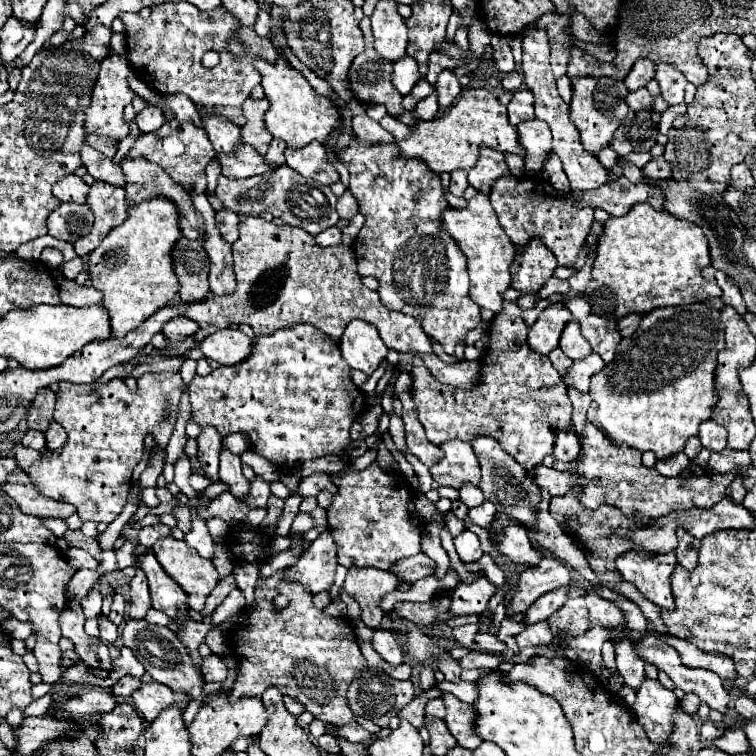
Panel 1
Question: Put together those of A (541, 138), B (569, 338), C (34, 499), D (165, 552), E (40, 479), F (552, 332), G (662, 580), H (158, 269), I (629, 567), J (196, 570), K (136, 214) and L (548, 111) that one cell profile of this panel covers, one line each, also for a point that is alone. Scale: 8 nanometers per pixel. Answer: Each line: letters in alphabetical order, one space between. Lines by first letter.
A
B
C
D J
E
F
G I
H K
L

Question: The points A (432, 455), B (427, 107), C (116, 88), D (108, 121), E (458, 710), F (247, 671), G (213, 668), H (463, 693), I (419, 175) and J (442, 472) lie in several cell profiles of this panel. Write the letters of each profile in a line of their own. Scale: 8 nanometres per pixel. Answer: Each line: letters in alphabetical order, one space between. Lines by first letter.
A
B
C D
E
F
G
H
I
J

